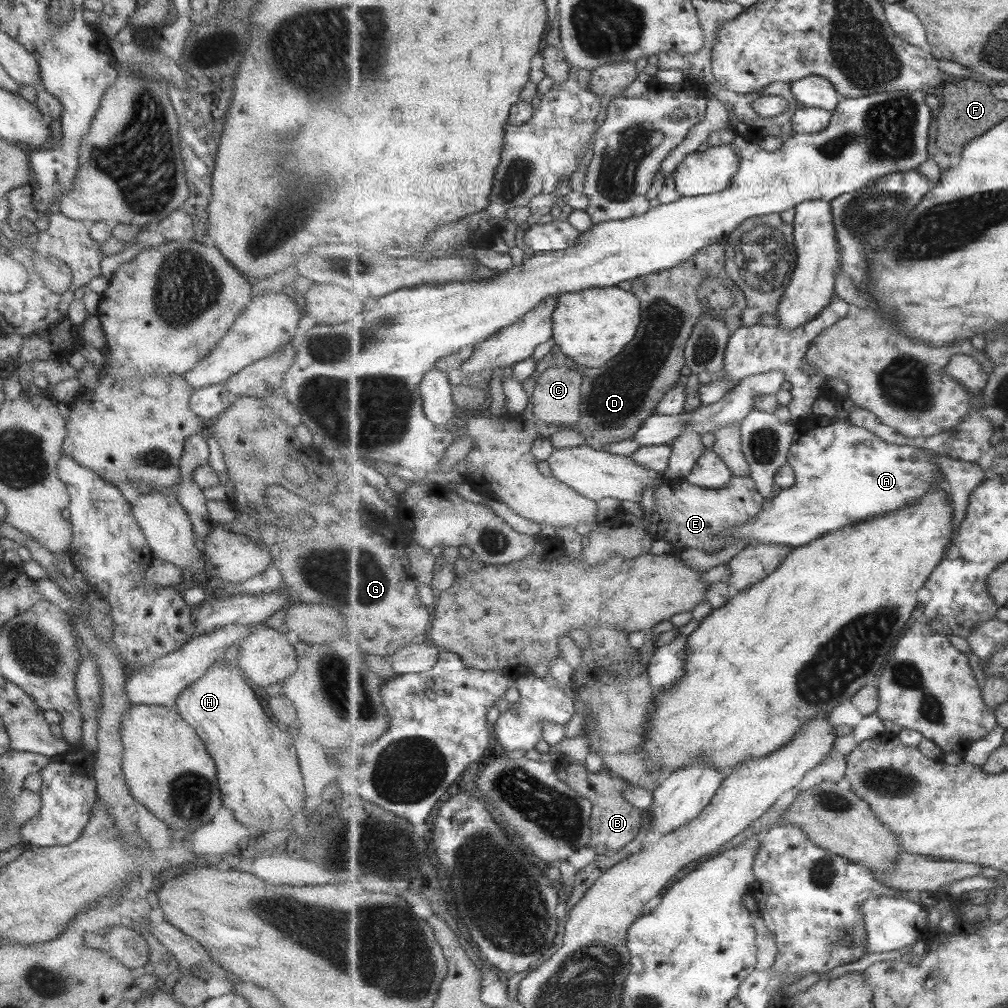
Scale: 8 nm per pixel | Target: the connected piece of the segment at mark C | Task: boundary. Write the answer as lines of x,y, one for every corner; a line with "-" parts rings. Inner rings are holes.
553,366
537,376
533,413
544,422
575,424
582,419
583,376
565,366

